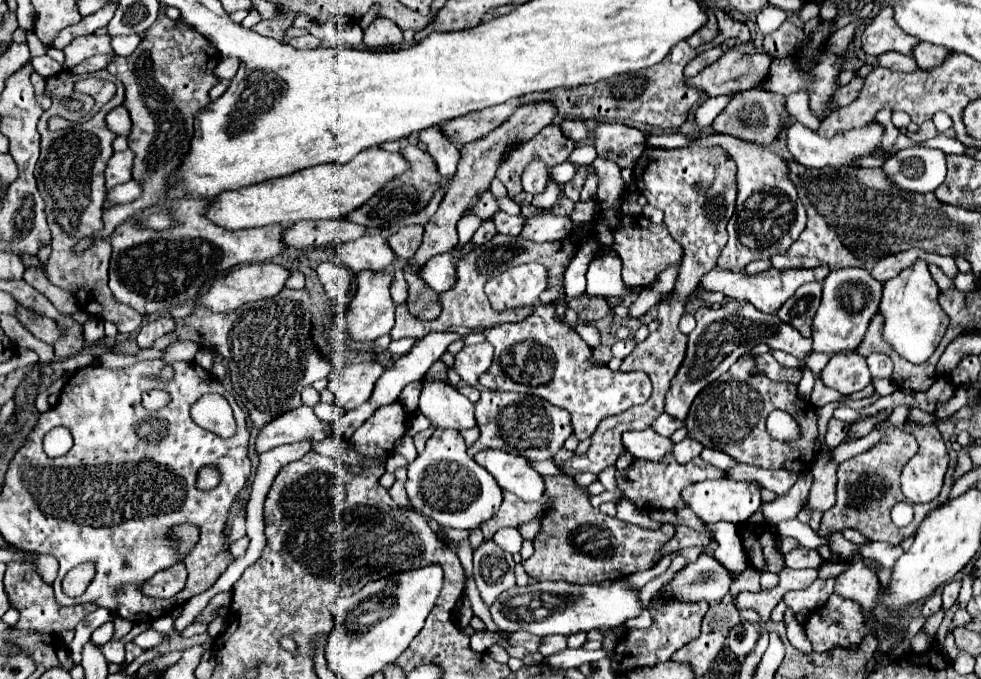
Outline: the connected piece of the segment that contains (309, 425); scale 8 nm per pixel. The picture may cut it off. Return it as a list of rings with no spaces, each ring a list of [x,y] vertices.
[[[302,404],[300,408],[286,412],[284,416],[278,416],[276,420],[268,422],[266,428],[258,432],[256,452],[262,454],[276,446],[300,442],[304,438],[324,440],[326,436],[328,436],[328,426],[316,418],[312,408]]]

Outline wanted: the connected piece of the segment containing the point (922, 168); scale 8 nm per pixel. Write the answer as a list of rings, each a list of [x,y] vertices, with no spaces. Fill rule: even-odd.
[[[926,146],[898,150],[882,164],[882,172],[904,190],[928,194],[946,178],[946,152]]]

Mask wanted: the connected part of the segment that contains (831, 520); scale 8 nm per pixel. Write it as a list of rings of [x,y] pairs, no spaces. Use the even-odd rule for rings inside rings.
[[[882,426],[880,428],[886,436],[882,442],[878,442],[874,448],[870,448],[868,452],[854,456],[846,462],[842,462],[838,466],[838,492],[836,492],[836,504],[824,512],[822,516],[822,524],[817,532],[818,535],[825,536],[828,532],[840,532],[842,528],[854,528],[858,530],[862,536],[866,536],[870,542],[872,540],[882,540],[882,542],[890,542],[890,544],[902,544],[906,538],[910,538],[918,524],[922,522],[922,518],[936,506],[940,506],[952,486],[954,486],[954,470],[956,470],[956,462],[958,460],[950,460],[948,466],[948,474],[944,478],[944,488],[940,492],[938,498],[934,498],[928,504],[912,504],[914,506],[914,520],[908,524],[908,528],[896,528],[890,522],[890,510],[896,502],[904,502],[906,500],[901,490],[900,475],[902,466],[918,452],[918,442],[912,434],[902,432],[900,428],[894,426]]]

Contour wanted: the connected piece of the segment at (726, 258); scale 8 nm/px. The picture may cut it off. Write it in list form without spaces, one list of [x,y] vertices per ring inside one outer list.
[[[726,134],[702,136],[696,144],[700,146],[720,144],[722,148],[728,148],[730,156],[738,164],[736,210],[728,222],[730,240],[718,258],[718,266],[726,270],[738,270],[738,268],[746,268],[754,260],[762,260],[786,252],[790,244],[798,240],[800,232],[806,228],[806,210],[796,194],[794,184],[786,174],[788,172],[786,160],[766,148],[758,148],[756,144],[736,140],[734,136],[726,136]]]

